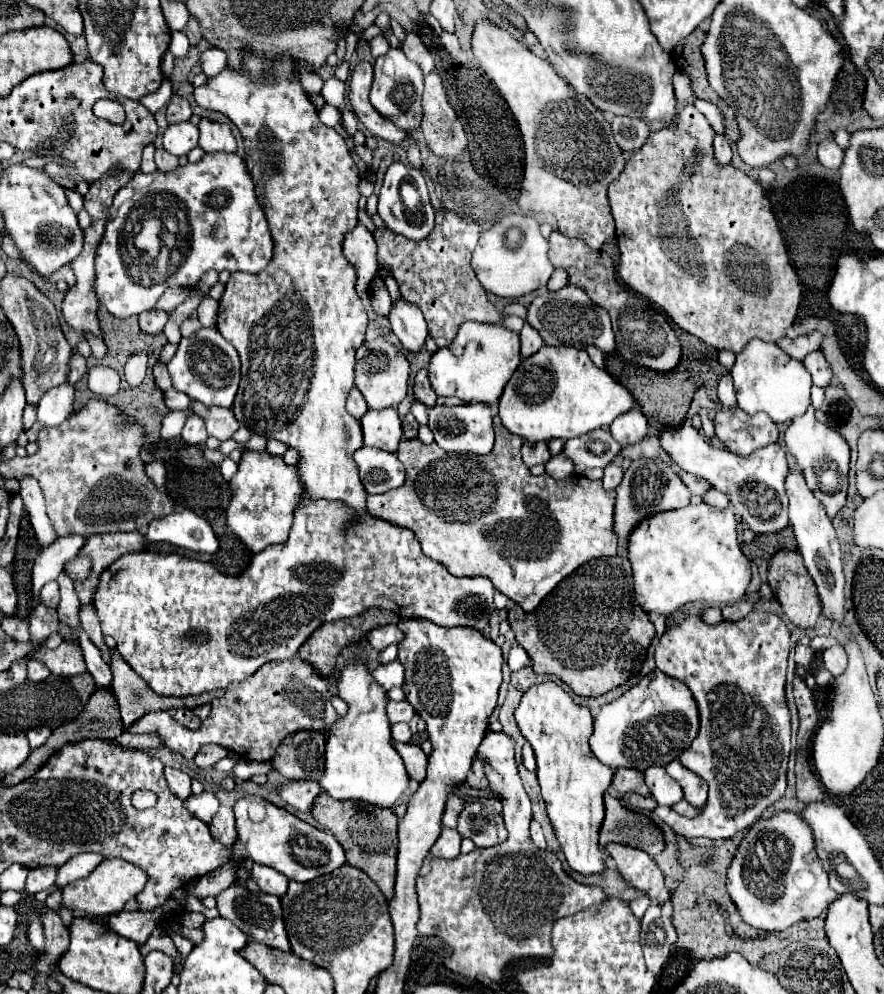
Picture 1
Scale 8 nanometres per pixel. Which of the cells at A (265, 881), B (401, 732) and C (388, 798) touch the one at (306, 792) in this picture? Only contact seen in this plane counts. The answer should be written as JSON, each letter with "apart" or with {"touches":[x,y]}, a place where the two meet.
{"A":"apart","B":"apart","C":{"touches":[321,786]}}

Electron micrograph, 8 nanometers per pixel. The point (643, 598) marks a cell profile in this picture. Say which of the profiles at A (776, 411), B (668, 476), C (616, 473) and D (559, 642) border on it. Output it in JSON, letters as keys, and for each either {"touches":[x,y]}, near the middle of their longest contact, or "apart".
{"A":"apart","B":{"touches":[653,515]},"C":"apart","D":{"touches":[633,585]}}

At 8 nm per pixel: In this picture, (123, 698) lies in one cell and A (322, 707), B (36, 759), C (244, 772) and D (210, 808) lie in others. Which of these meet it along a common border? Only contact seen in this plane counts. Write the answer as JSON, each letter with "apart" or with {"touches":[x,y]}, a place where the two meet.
{"A":{"touches":[148,713]},"B":{"touches":[118,708]},"C":"apart","D":"apart"}

